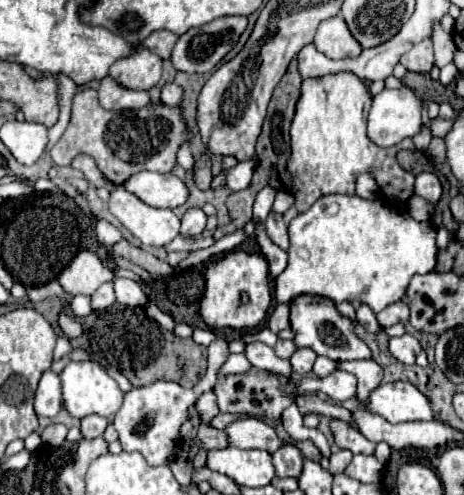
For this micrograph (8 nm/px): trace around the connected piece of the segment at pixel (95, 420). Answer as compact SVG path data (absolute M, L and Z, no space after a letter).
M99 415L83 417L83 419L81 419L81 435L83 435L83 439L101 437L107 425L109 425L109 421L107 421L105 417L99 417Z

